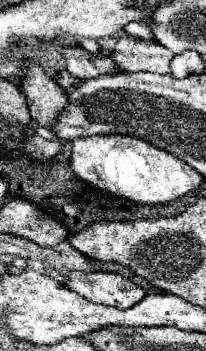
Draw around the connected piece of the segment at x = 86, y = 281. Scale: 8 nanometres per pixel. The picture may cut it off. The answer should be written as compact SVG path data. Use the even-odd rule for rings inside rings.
M70 272L62 284L68 290L84 296L86 300L92 300L94 304L114 306L118 310L128 310L146 296L146 292L138 284L134 284L132 280L128 280L116 272Z

